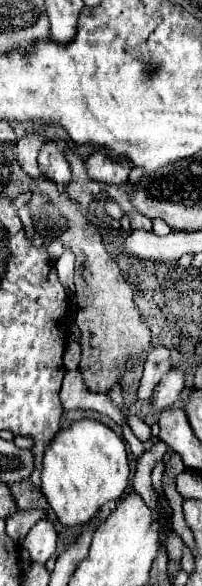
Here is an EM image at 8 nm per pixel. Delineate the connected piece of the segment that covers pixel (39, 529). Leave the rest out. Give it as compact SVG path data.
M40 520L28 532L22 546L28 550L32 562L44 564L56 552L56 542L58 542L58 534L56 534L54 524L50 520Z

